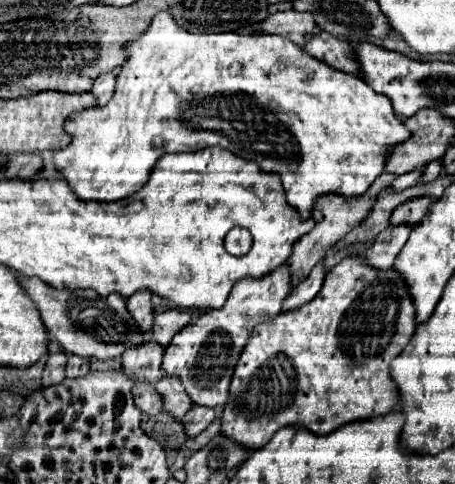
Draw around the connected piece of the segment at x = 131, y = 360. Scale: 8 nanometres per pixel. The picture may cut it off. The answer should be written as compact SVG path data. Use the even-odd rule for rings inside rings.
M144 343L140 347L130 347L122 353L122 369L126 371L126 375L134 377L134 383L155 383L164 374L161 367L162 355L164 355L164 349L156 343Z

